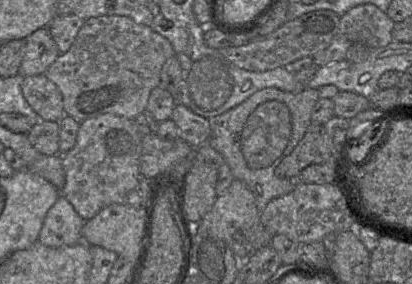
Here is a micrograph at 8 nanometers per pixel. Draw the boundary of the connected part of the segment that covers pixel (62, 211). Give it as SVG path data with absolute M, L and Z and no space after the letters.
M62 195L48 210L38 241L48 247L60 247L82 242L85 220Z

